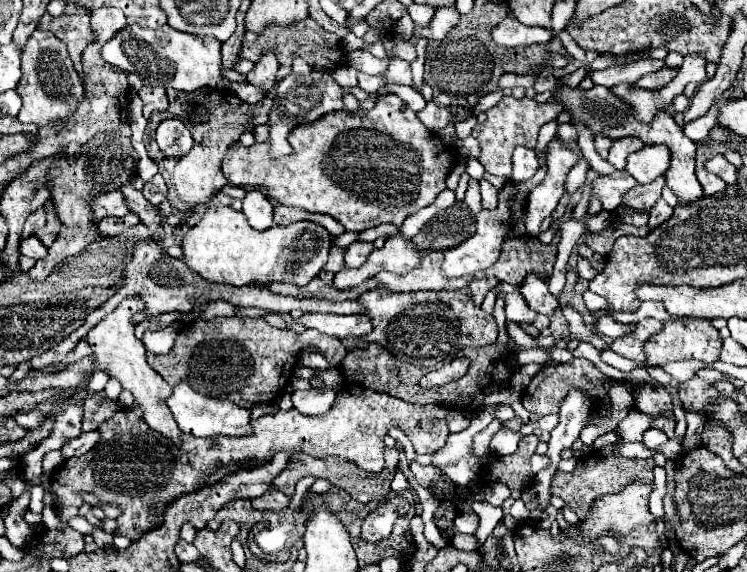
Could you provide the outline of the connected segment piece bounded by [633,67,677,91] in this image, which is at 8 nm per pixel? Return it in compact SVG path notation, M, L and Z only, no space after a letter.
M663 67L663 69L659 69L659 71L647 73L647 75L643 75L641 79L637 79L637 81L633 83L633 89L659 91L659 89L663 89L675 75L677 75L675 69L667 69L667 67Z

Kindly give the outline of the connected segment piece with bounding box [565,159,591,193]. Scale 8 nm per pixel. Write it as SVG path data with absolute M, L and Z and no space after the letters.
M579 159L577 165L575 165L575 167L569 171L569 175L567 175L565 189L567 189L569 193L577 191L577 189L585 183L585 179L587 179L587 171L589 171L589 169L591 169L589 161L587 161L587 159Z

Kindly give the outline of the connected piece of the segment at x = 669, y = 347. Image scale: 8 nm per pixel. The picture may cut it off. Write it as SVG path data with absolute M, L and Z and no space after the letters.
M675 317L673 321L665 321L663 329L645 341L643 349L645 349L645 357L649 365L665 365L665 363L683 361L683 359L699 359L699 361L713 363L719 359L721 337L709 319Z

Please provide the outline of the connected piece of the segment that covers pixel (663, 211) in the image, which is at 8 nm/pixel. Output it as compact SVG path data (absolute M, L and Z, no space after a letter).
M661 199L661 201L657 201L657 205L651 209L647 227L649 227L649 229L653 229L653 227L661 225L663 221L667 221L671 215L673 215L673 207L669 207L669 205L667 205L667 203Z

